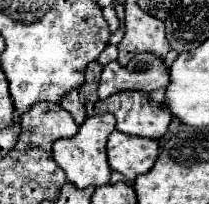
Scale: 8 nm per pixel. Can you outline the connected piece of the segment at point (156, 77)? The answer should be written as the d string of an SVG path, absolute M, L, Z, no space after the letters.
M135 55L127 67L121 67L117 61L105 65L101 83L97 89L99 99L107 99L119 91L155 91L169 85L169 73L165 63L155 55Z

